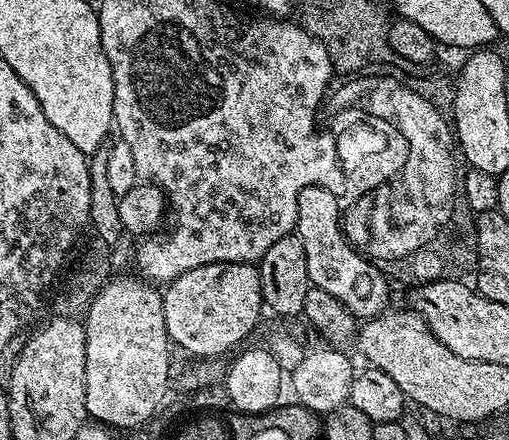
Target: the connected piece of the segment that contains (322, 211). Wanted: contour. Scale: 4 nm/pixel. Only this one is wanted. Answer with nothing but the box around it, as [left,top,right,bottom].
[296,187,391,321]

